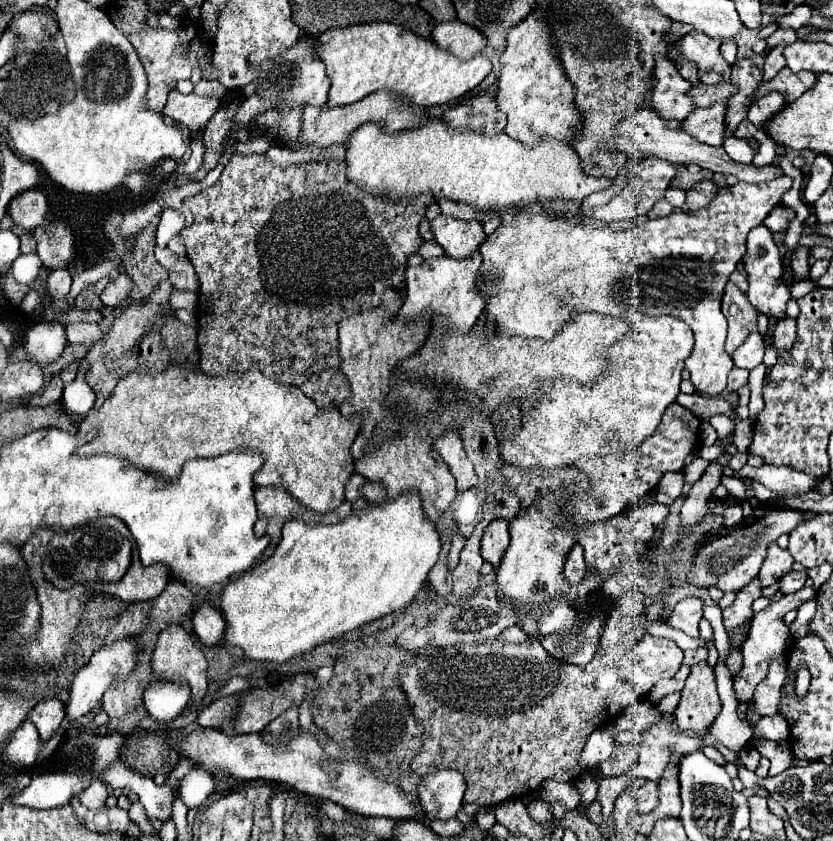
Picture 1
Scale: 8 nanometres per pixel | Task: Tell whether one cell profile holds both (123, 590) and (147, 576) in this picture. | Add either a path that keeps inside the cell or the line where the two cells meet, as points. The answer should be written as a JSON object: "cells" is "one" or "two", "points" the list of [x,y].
{"cells":"one","points":[[138,589]]}

